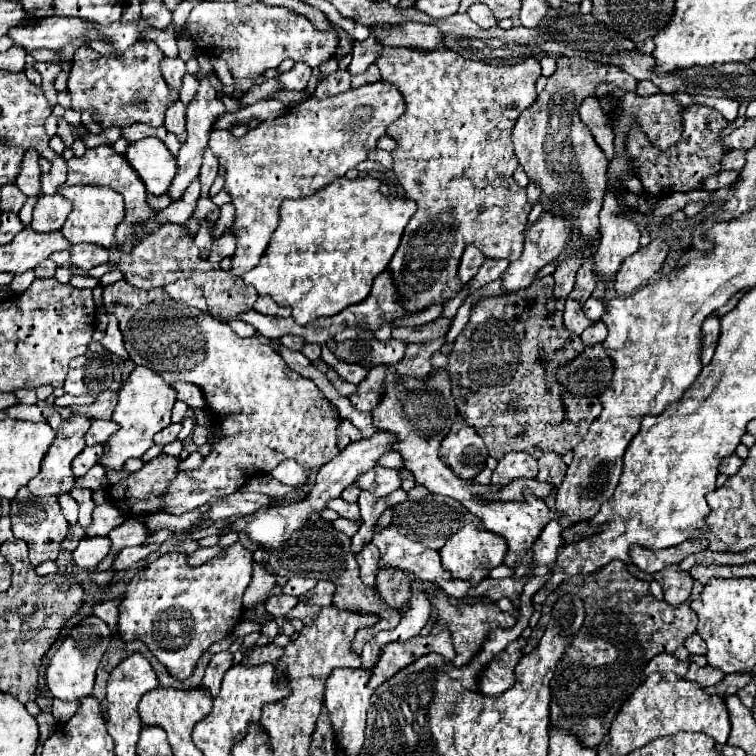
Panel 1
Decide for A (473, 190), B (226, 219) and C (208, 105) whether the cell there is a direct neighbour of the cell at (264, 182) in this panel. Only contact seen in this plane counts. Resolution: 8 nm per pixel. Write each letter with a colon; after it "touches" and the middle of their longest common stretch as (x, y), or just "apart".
A: touches (403, 99)
B: touches (235, 212)
C: touches (208, 139)

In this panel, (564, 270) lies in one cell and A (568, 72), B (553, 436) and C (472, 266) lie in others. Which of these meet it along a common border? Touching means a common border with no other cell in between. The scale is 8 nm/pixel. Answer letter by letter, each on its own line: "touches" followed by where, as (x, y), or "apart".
A: touches (575, 276)
B: touches (558, 299)
C: apart

